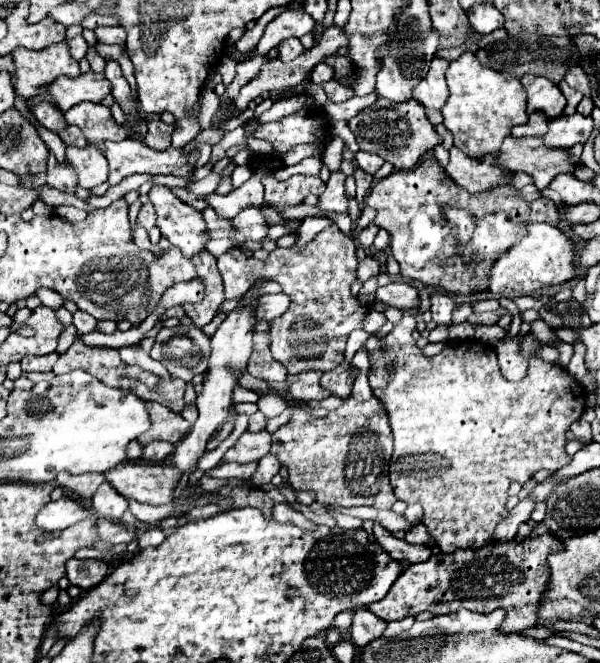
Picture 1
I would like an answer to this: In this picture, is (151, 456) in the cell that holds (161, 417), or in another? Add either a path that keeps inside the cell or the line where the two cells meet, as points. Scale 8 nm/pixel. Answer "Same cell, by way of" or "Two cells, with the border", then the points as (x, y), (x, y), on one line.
Two cells, with the border (142, 444), (150, 443), (153, 441), (166, 441), (170, 442), (170, 444), (175, 445)

